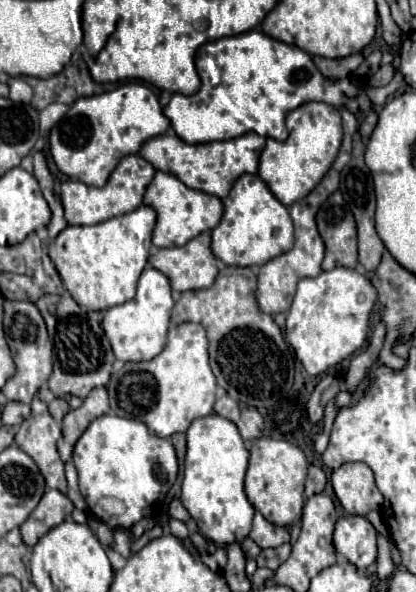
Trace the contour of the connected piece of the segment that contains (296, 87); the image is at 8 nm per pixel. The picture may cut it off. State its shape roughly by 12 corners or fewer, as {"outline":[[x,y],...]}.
{"outline":[[255,29],[201,45],[163,109],[187,143],[285,141],[307,101],[371,109],[351,79]]}

